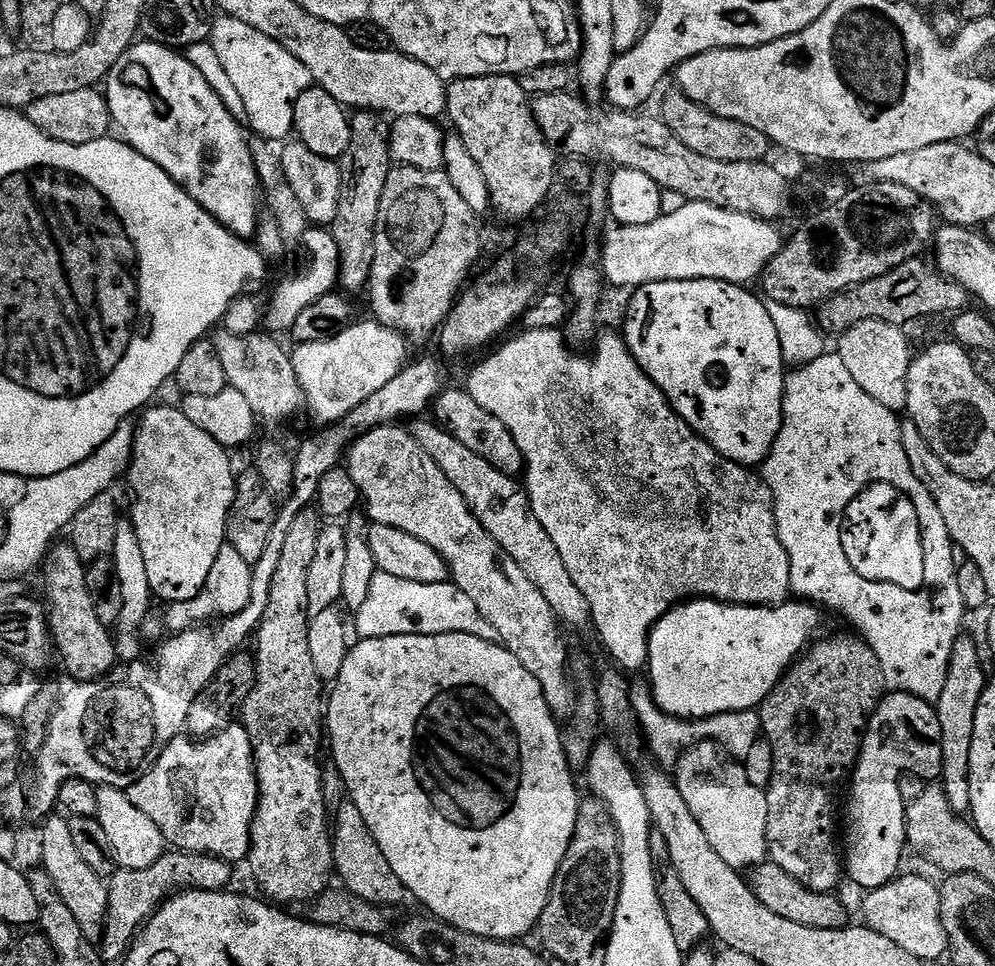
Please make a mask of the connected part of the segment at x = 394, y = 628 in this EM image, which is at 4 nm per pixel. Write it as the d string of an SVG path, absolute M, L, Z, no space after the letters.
M377 571L370 582L366 602L354 613L354 632L360 640L373 640L387 636L437 636L438 634L470 634L495 644L498 630L478 614L478 606L458 586L451 582L423 584L394 578L394 574Z

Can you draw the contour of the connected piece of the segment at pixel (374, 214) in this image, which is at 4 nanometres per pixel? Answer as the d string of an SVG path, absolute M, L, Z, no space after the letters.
M360 110L351 117L350 146L338 163L342 174L342 190L338 198L338 214L330 231L338 242L340 259L339 287L345 293L363 293L374 270L374 234L378 226L378 210L382 206L382 193L386 190L386 178L394 167L392 151L388 145L389 125L377 113Z

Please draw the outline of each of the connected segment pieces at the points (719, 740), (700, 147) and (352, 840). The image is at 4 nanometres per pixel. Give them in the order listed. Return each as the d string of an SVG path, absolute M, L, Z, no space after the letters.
M633 691L631 698L632 712L636 716L636 723L642 733L642 739L647 751L649 753L652 751L661 760L657 761L664 766L675 765L676 761L680 759L680 754L687 748L692 747L692 745L697 744L699 740L713 740L729 756L743 758L746 754L750 754L754 742L758 742L762 738L760 714L756 710L727 712L726 714L711 716L705 720L679 720L678 717L666 714L658 707L651 691Z
M672 90L665 98L662 119L682 142L682 146L690 146L690 150L694 150L694 154L702 154L702 158L715 158L718 162L761 162L770 149L770 142L762 130L754 130L754 126L715 116L679 90Z
M344 802L334 808L334 819L330 824L332 837L332 866L335 875L340 876L339 883L348 891L354 893L371 904L393 906L406 900L406 893L398 874L386 862L386 854L374 842L374 834L370 834L370 826L366 826L366 818L362 818L358 806Z

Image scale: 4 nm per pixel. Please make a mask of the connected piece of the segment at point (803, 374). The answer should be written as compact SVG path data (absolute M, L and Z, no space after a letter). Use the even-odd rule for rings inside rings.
M825 354L808 365L793 367L785 375L784 421L772 447L772 453L768 455L768 459L762 465L762 479L772 491L772 505L776 508L778 536L782 538L782 546L786 546L786 554L790 558L792 592L800 595L797 597L801 601L811 602L824 610L833 608L834 611L841 612L846 616L856 626L855 631L874 650L874 654L878 654L885 685L891 691L914 694L914 698L922 698L934 706L942 698L942 686L946 686L948 663L956 641L962 636L960 627L964 624L966 607L962 593L958 590L958 578L956 577L958 558L954 551L952 535L946 530L944 515L942 510L938 510L936 499L930 494L928 487L914 474L910 458L906 456L906 450L902 444L901 423L901 417L897 413L882 406L882 402L874 402L874 398L870 398L870 394L866 394L866 390L862 390L862 386L858 386L858 382L854 382L850 370L846 370L839 354L832 354L832 356ZM856 496L860 496L860 508L848 508L855 502ZM906 560L912 566L920 566L917 582L914 584L891 584L892 561L902 564Z

